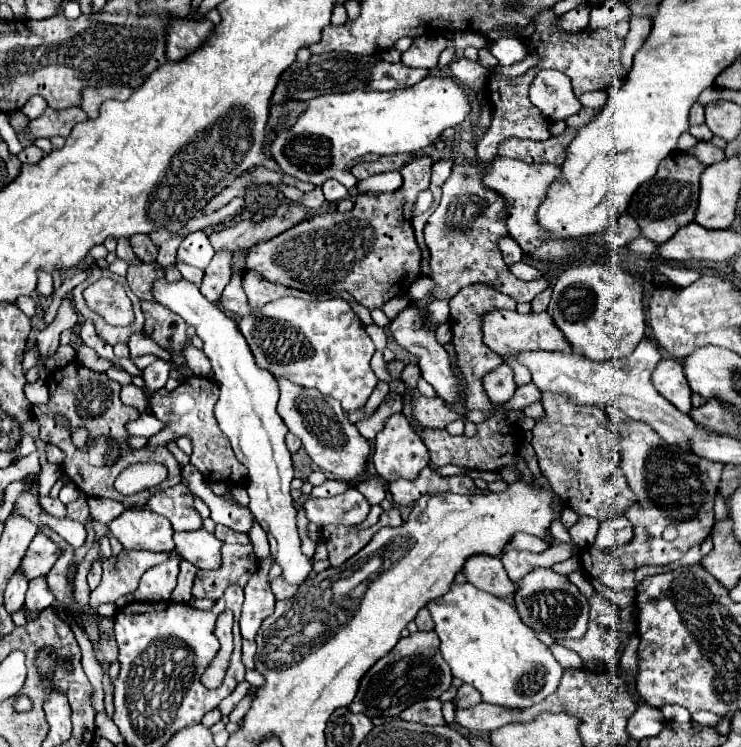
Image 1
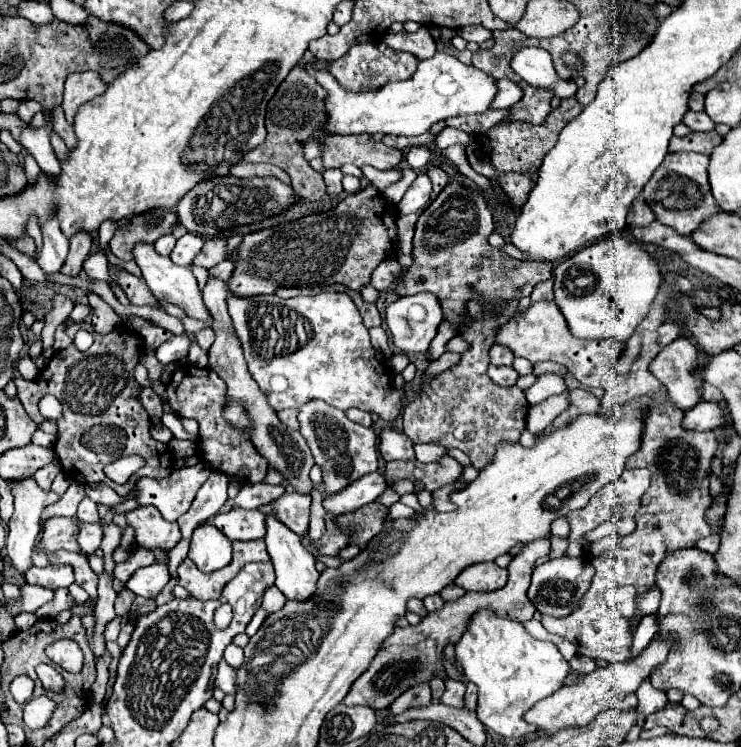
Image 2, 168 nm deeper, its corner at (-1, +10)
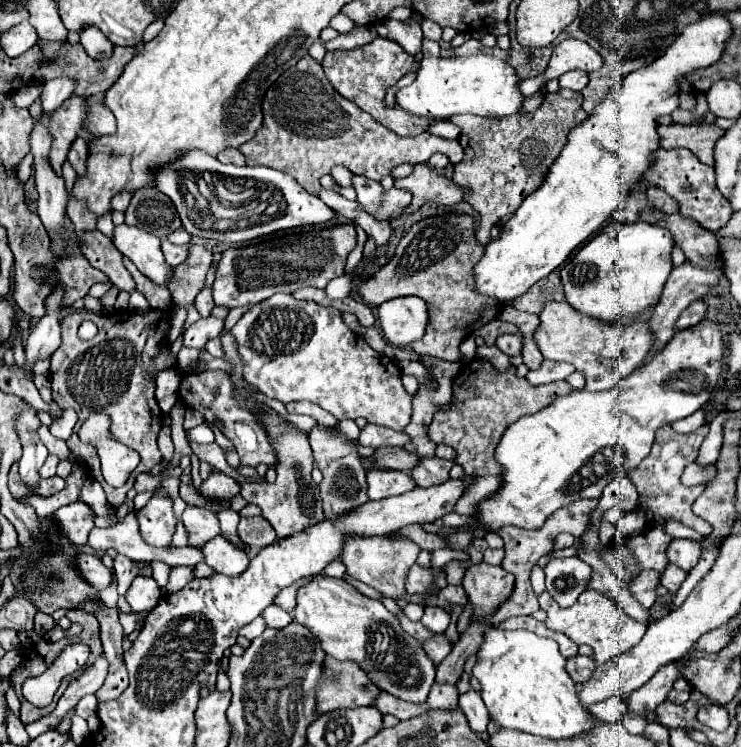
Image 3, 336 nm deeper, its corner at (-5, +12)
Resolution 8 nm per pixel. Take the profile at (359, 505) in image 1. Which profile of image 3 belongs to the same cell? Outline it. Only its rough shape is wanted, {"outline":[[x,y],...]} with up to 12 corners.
{"outline":[[367,472],[371,500],[417,486],[409,472]]}

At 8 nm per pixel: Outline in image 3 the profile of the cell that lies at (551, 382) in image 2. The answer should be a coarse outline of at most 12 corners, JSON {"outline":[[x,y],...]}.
{"outline":[[543,358],[537,370],[527,372],[535,386],[565,380],[575,368]]}

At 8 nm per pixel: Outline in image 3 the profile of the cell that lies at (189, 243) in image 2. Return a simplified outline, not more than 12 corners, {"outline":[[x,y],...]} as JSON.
{"outline":[[161,240],[161,252],[169,266],[181,264],[187,256],[185,246]]}

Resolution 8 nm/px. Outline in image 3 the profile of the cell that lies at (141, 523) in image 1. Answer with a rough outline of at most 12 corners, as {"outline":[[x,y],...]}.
{"outline":[[155,494],[139,512],[141,536],[169,546],[177,528],[171,498]]}

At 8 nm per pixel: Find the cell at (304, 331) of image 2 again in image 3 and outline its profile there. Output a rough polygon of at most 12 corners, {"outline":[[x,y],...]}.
{"outline":[[275,294],[231,328],[289,404],[405,430],[395,362],[341,312]]}

